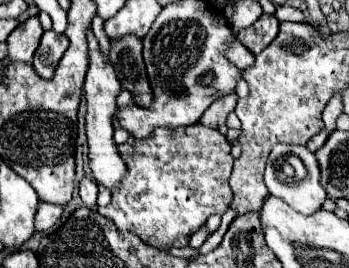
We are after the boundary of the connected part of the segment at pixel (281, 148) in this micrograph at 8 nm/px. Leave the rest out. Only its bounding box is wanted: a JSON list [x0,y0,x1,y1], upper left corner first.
[265,145,327,215]

